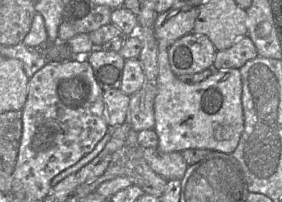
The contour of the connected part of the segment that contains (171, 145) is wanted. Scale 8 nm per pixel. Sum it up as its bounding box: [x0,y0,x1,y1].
[154,44,244,154]

